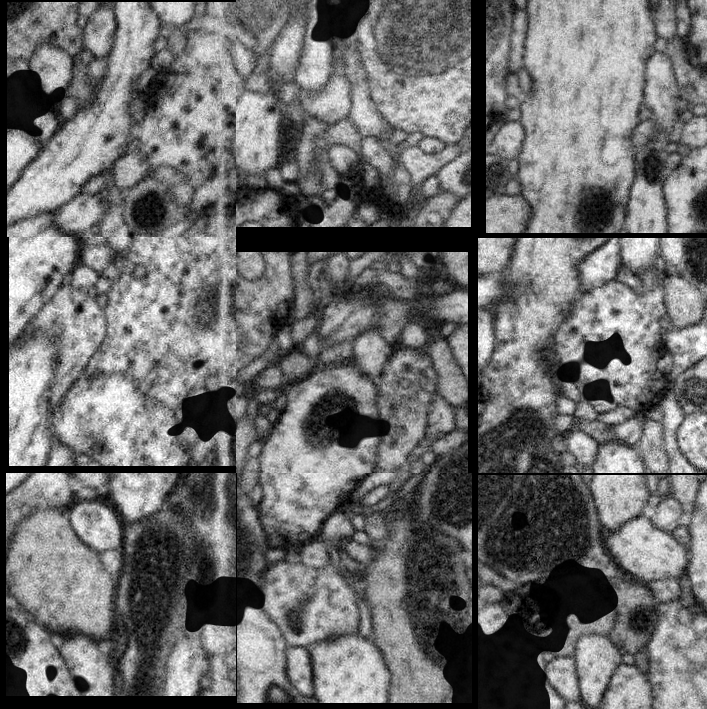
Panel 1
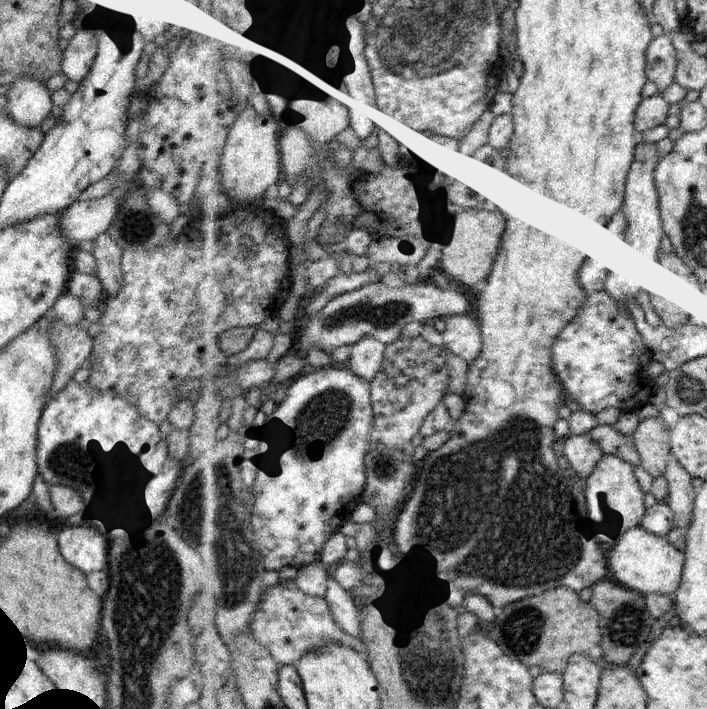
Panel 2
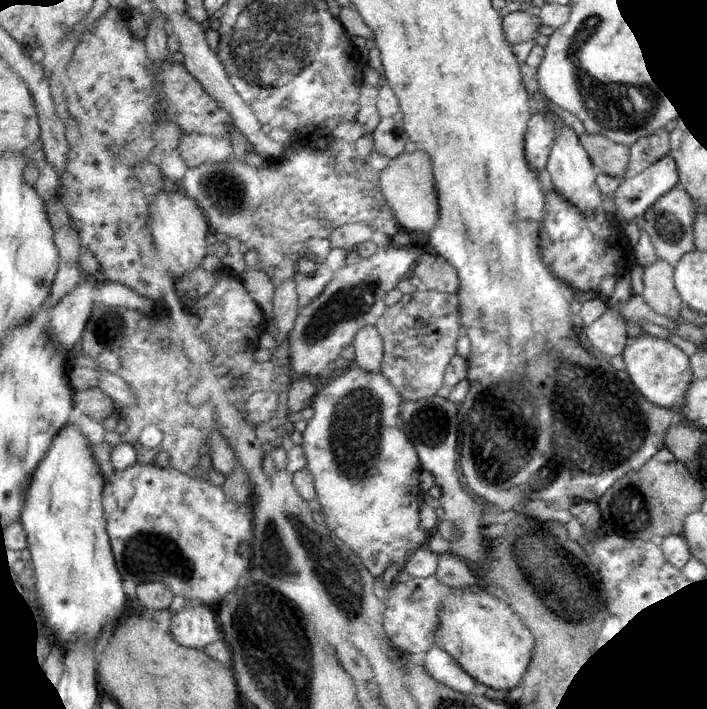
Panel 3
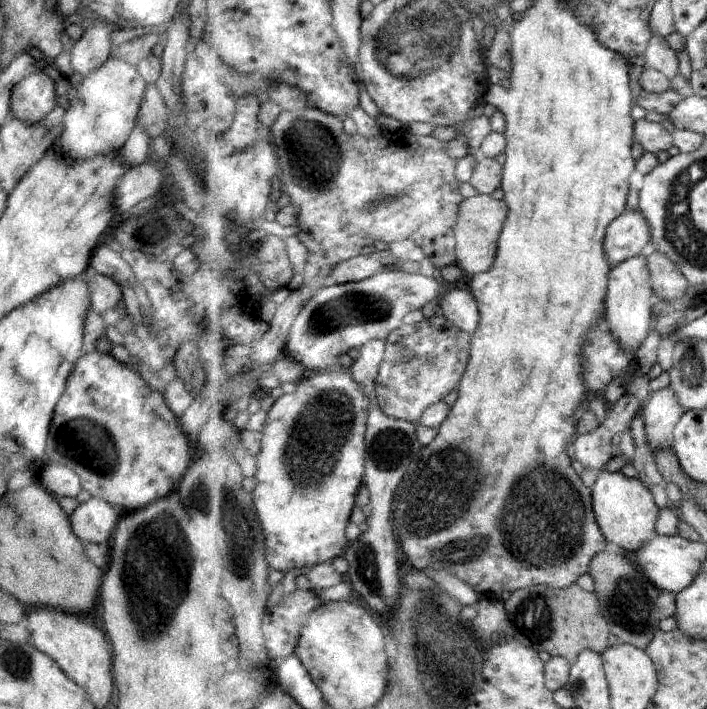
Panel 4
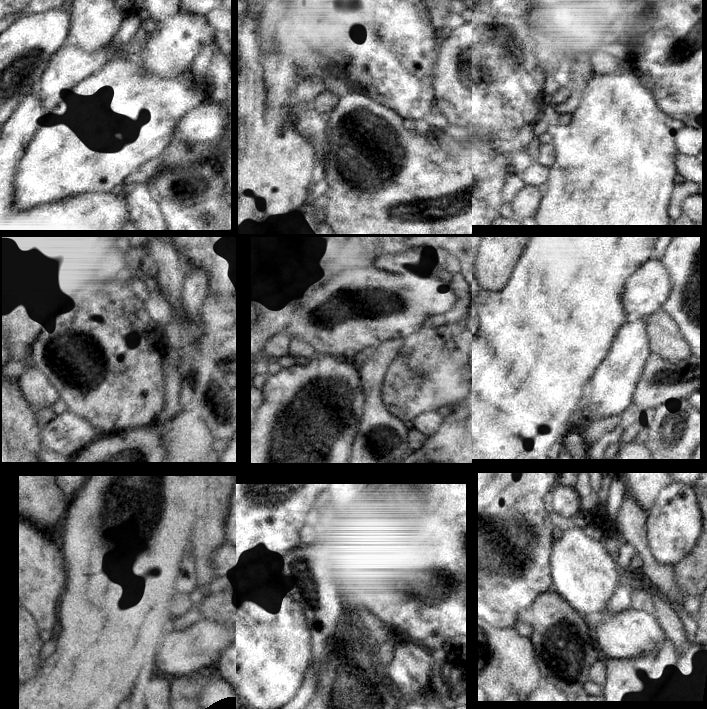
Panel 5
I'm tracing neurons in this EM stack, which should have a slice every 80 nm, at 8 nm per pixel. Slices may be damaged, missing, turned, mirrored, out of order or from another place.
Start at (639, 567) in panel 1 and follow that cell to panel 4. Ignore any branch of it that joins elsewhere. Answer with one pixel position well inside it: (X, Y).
(672, 564)

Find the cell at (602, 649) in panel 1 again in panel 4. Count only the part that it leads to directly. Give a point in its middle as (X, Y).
(589, 683)

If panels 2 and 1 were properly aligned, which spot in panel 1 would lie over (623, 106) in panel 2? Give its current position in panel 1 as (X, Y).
(626, 122)

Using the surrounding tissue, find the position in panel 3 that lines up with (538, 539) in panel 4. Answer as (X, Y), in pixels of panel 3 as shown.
(600, 439)

